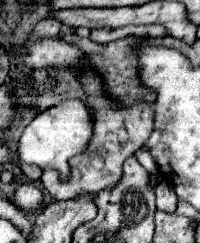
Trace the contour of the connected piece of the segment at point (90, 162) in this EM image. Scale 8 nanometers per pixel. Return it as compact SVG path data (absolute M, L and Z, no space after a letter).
M88 72L88 76L82 76L84 90L88 92L88 102L96 108L96 122L94 122L94 134L88 142L88 150L84 150L80 156L74 156L70 160L72 172L68 180L60 180L60 172L52 168L42 170L42 186L56 198L56 200L72 200L80 198L84 194L98 194L104 188L114 188L120 182L122 176L122 162L130 158L152 134L154 126L154 104L134 104L132 108L124 110L112 104L112 100L104 94L104 84L98 74Z

